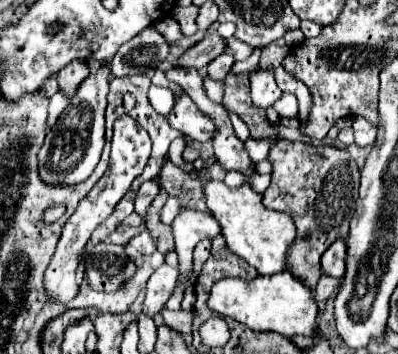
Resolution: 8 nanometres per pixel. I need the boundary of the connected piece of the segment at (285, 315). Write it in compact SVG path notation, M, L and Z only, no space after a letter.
M283 271L269 277L255 277L253 281L243 279L221 279L213 285L207 301L209 309L219 315L231 317L253 331L277 331L285 337L317 335L317 315L321 313L317 307L315 293L293 273Z

